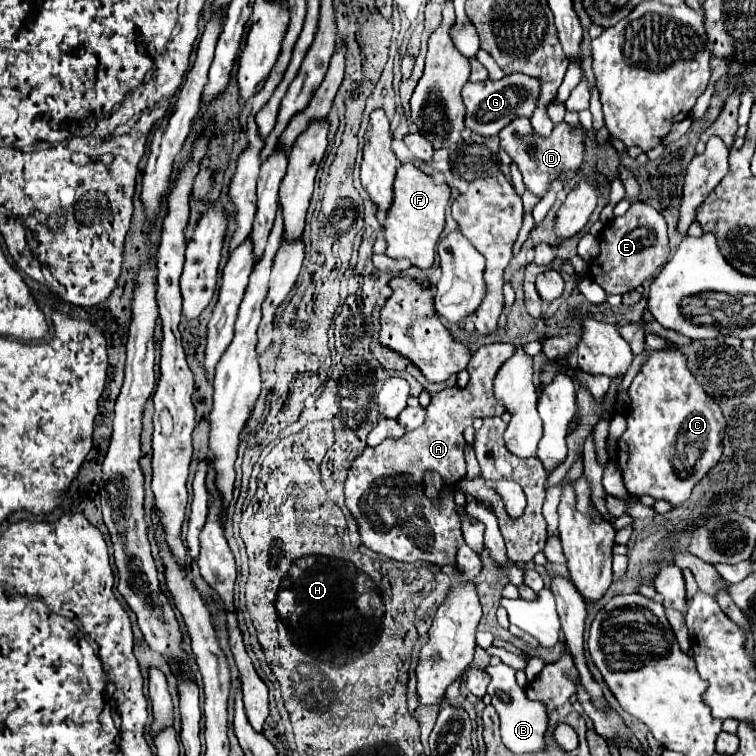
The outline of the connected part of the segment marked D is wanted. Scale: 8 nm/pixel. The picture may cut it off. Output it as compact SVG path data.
M518 117L510 125L506 125L506 129L502 129L498 133L498 137L500 137L500 147L518 165L518 169L524 177L526 189L542 199L542 197L546 197L546 193L550 191L550 187L556 179L568 181L578 171L582 171L584 153L586 153L586 145L584 145L586 133L588 131L582 125L572 127L568 123L558 123L550 137L534 137L534 129L530 125L530 119L528 117Z

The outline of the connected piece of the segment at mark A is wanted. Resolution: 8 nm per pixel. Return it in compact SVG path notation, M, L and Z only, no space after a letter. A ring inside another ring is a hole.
M512 343L482 345L468 363L470 381L466 387L446 387L432 395L432 403L426 407L424 425L408 431L400 439L386 439L382 445L366 447L352 463L344 485L344 499L358 521L362 543L368 549L404 563L428 561L440 567L456 563L456 551L464 543L460 521L432 521L432 507L428 509L430 521L410 521L410 515L416 517L418 511L422 517L422 503L432 503L422 489L426 471L436 471L446 485L456 485L466 475L464 429L470 427L476 417L484 419L504 413L502 405L494 399L492 379L512 353Z

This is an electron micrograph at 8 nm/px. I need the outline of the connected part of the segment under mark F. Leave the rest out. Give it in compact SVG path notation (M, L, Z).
M404 163L394 181L394 203L386 217L384 239L388 241L386 255L392 259L408 259L412 265L428 271L434 263L434 249L444 231L444 213L450 199L450 185L436 183L414 163Z

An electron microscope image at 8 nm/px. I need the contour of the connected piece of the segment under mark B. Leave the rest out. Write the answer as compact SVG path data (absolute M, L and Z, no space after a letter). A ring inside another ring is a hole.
M500 663L496 667L488 665L486 671L490 673L492 681L488 685L488 695L492 697L492 707L496 709L498 717L500 717L500 735L502 735L502 743L518 755L526 755L526 753L538 753L538 751L546 751L546 731L548 731L548 713L546 713L546 705L542 705L540 701L530 701L526 697L524 687L520 687L516 683L514 677L514 669Z

